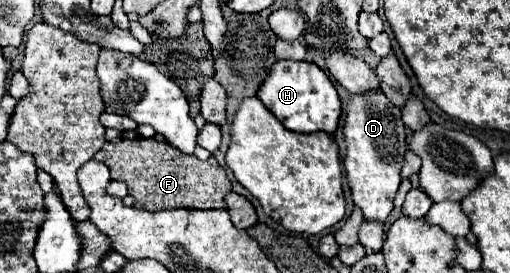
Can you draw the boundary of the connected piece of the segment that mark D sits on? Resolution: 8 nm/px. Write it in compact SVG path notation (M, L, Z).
M376 90L376 94L352 94L346 102L344 140L348 146L344 168L352 190L352 200L362 210L366 220L384 222L392 210L392 200L402 182L400 168L408 150L406 126L400 118L400 108L394 106L382 90Z

